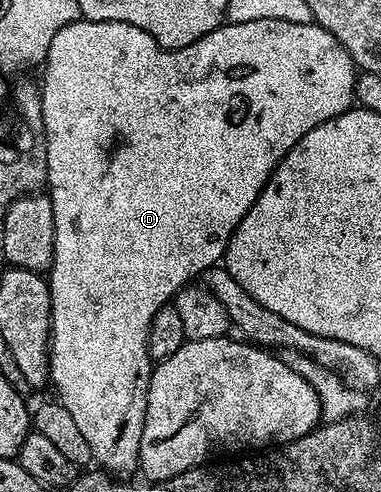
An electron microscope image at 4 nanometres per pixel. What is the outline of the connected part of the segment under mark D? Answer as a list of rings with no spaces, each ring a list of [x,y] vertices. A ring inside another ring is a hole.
[[[80,19],[61,27],[57,35],[53,35],[53,43],[49,43],[47,60],[41,66],[43,72],[43,81],[41,80],[41,92],[43,95],[43,126],[47,136],[47,151],[49,154],[49,164],[47,166],[47,183],[46,188],[49,190],[49,196],[53,203],[53,223],[56,231],[53,235],[53,259],[49,270],[49,284],[51,287],[51,331],[49,334],[49,381],[59,394],[57,400],[59,404],[73,415],[78,429],[85,434],[85,439],[89,439],[91,456],[106,472],[112,475],[119,473],[135,473],[139,467],[139,452],[141,451],[141,431],[145,431],[145,411],[147,410],[147,388],[151,382],[151,370],[153,362],[151,353],[147,350],[149,343],[149,331],[157,311],[165,307],[174,298],[175,294],[185,285],[190,285],[196,279],[202,278],[203,272],[212,269],[214,265],[220,264],[224,260],[227,244],[241,219],[253,207],[257,195],[265,187],[267,180],[271,178],[271,173],[281,163],[281,159],[293,146],[303,138],[306,133],[313,131],[321,123],[341,115],[345,110],[352,108],[355,101],[355,78],[357,76],[357,66],[349,51],[341,47],[341,43],[332,33],[325,31],[325,27],[314,23],[289,23],[289,19],[249,19],[249,23],[237,23],[236,21],[224,23],[218,29],[209,31],[197,43],[193,43],[184,49],[163,49],[155,42],[153,35],[141,31],[141,27],[133,27],[129,23],[117,23],[116,21],[88,21]]]

